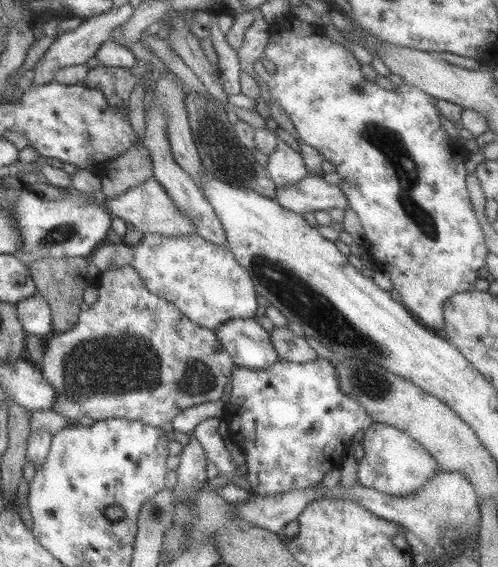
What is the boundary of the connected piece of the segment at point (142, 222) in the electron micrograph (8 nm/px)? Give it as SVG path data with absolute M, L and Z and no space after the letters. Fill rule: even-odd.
M152 178L146 179L144 182L129 189L118 196L101 200L107 213L112 217L122 218L130 222L132 226L137 228L144 234L160 234L160 236L168 236L168 238L176 238L176 236L188 236L188 234L196 234L196 227L190 223L174 204L169 194L162 188L162 185Z

